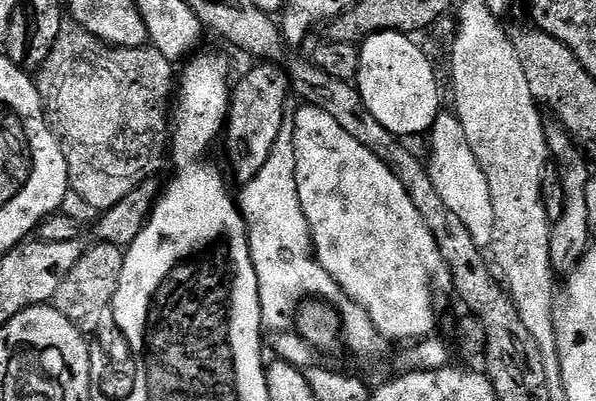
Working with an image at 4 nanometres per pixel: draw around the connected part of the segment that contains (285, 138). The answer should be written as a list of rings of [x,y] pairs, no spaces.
[[[284,131],[277,135],[267,161],[242,189],[242,193],[239,193],[239,208],[245,216],[249,240],[256,245],[253,262],[259,279],[259,307],[264,328],[269,331],[288,330],[294,324],[298,302],[308,297],[320,299],[339,307],[344,348],[349,348],[361,357],[379,356],[387,348],[387,342],[371,323],[367,311],[345,296],[335,279],[331,279],[331,275],[327,275],[327,271],[323,271],[320,263],[311,256],[309,224],[298,197],[292,132]]]

